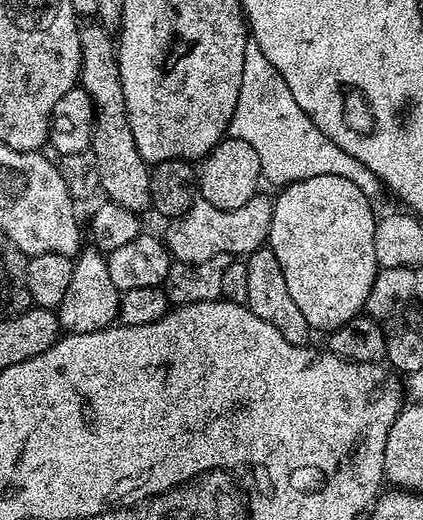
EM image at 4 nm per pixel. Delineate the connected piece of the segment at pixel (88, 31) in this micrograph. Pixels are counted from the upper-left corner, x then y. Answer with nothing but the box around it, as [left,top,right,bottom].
[79,22,151,214]

